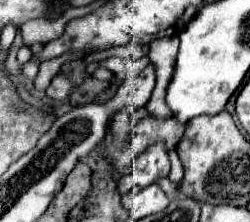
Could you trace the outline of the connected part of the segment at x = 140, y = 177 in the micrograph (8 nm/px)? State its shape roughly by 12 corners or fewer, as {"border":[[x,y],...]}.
{"border":[[163,144],[133,160],[133,178],[145,188],[169,174]]}

